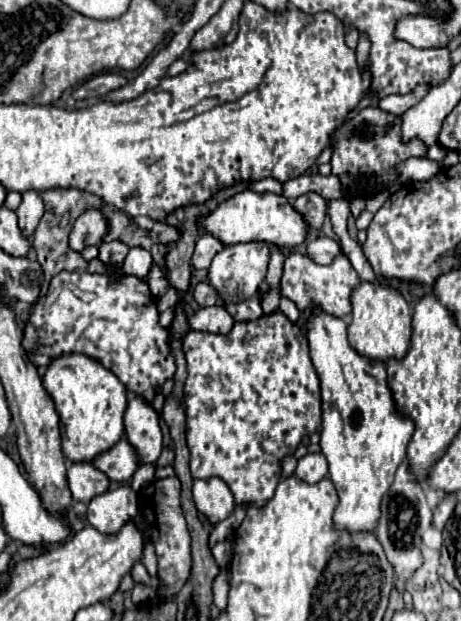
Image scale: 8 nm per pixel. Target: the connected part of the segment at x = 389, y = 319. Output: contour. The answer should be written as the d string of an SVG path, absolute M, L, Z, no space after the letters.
M360 282L352 290L352 314L348 338L356 352L376 360L402 358L412 336L412 308L398 290L380 282Z

